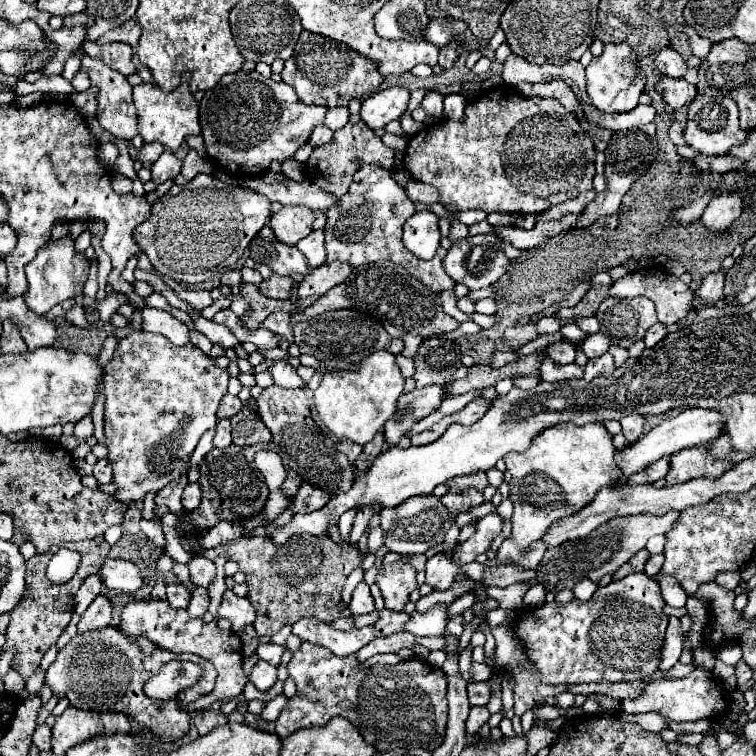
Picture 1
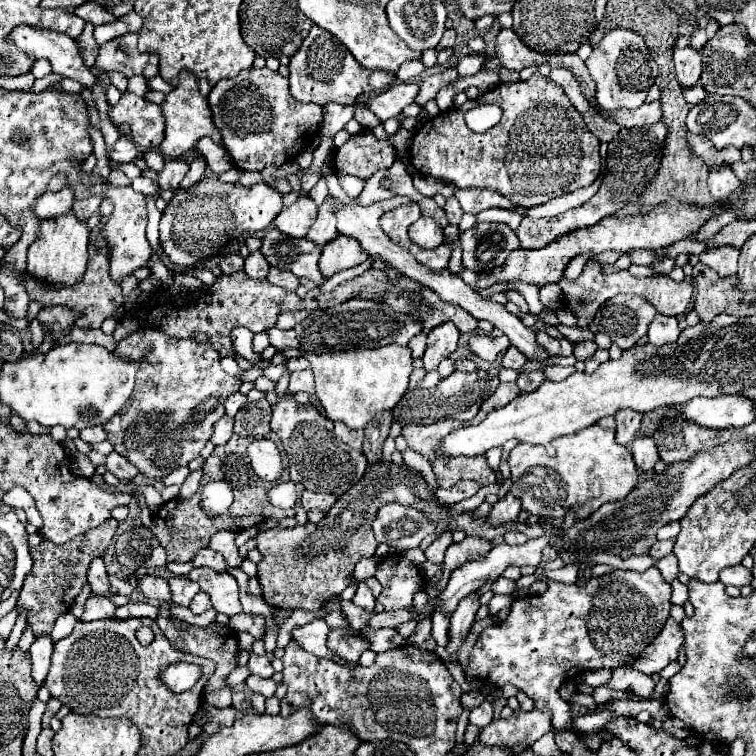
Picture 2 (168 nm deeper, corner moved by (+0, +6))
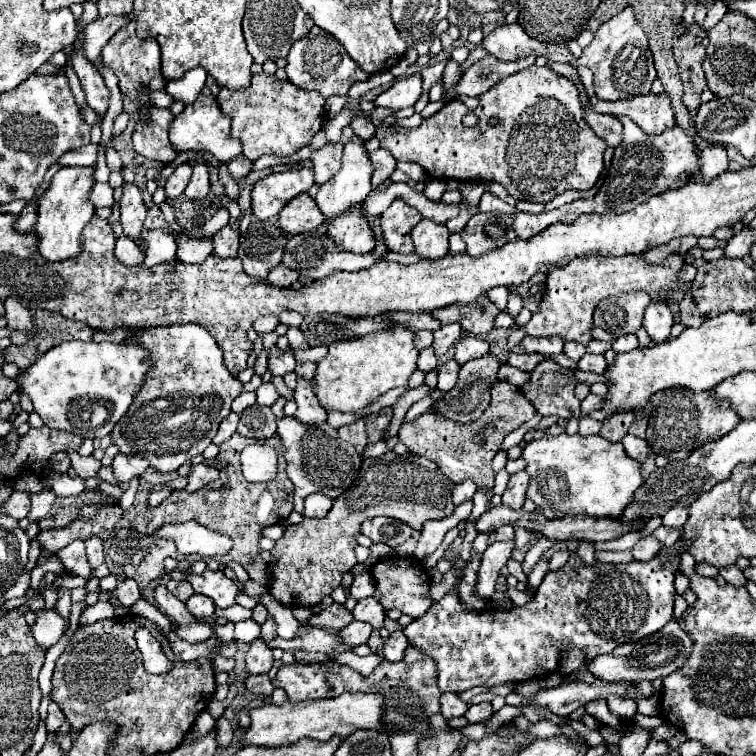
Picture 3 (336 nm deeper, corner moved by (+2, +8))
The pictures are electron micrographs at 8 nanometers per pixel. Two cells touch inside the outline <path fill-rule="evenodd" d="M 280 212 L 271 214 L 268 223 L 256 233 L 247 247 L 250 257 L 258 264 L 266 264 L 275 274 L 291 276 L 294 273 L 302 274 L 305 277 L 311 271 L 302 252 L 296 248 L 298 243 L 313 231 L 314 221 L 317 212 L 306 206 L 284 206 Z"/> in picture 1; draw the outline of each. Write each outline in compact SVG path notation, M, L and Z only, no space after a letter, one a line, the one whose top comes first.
M284 206L280 212L271 214L268 223L282 244L296 245L313 231L317 212L306 206Z
M267 223L252 238L247 247L250 257L258 264L266 264L275 274L291 276L294 273L305 277L311 271L302 252L296 245L282 244Z

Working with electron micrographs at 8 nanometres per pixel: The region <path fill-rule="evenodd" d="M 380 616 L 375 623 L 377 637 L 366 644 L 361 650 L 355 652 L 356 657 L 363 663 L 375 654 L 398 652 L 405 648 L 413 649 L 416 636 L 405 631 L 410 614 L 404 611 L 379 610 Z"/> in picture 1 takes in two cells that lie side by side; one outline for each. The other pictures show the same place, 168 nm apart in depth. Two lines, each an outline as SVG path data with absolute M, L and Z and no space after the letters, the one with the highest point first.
M379 610L380 616L375 623L377 637L390 636L405 631L407 621L410 621L410 614L404 611Z
M408 631L399 632L390 636L376 637L366 644L361 650L355 652L356 657L363 663L375 654L398 652L405 648L413 649L416 643L416 636Z

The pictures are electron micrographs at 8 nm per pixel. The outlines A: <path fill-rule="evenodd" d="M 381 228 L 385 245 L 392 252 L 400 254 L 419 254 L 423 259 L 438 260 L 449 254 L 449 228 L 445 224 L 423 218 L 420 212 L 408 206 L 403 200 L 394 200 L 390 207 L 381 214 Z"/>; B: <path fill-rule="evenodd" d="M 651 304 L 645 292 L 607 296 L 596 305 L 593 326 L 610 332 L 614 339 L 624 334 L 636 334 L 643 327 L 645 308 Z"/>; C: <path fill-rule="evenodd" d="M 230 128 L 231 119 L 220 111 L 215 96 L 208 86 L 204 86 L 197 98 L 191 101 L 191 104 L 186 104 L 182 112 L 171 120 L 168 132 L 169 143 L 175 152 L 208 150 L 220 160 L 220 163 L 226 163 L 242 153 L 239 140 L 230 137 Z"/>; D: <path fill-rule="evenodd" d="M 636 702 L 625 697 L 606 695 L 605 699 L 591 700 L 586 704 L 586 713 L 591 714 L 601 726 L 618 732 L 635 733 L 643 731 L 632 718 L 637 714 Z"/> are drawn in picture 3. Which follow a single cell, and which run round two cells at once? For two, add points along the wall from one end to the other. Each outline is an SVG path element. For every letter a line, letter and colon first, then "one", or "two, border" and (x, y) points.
A: two, border (423, 219), (410, 231), (410, 238), (415, 251)
B: one
C: one
D: two, border (605, 699), (612, 712), (625, 719), (631, 719)

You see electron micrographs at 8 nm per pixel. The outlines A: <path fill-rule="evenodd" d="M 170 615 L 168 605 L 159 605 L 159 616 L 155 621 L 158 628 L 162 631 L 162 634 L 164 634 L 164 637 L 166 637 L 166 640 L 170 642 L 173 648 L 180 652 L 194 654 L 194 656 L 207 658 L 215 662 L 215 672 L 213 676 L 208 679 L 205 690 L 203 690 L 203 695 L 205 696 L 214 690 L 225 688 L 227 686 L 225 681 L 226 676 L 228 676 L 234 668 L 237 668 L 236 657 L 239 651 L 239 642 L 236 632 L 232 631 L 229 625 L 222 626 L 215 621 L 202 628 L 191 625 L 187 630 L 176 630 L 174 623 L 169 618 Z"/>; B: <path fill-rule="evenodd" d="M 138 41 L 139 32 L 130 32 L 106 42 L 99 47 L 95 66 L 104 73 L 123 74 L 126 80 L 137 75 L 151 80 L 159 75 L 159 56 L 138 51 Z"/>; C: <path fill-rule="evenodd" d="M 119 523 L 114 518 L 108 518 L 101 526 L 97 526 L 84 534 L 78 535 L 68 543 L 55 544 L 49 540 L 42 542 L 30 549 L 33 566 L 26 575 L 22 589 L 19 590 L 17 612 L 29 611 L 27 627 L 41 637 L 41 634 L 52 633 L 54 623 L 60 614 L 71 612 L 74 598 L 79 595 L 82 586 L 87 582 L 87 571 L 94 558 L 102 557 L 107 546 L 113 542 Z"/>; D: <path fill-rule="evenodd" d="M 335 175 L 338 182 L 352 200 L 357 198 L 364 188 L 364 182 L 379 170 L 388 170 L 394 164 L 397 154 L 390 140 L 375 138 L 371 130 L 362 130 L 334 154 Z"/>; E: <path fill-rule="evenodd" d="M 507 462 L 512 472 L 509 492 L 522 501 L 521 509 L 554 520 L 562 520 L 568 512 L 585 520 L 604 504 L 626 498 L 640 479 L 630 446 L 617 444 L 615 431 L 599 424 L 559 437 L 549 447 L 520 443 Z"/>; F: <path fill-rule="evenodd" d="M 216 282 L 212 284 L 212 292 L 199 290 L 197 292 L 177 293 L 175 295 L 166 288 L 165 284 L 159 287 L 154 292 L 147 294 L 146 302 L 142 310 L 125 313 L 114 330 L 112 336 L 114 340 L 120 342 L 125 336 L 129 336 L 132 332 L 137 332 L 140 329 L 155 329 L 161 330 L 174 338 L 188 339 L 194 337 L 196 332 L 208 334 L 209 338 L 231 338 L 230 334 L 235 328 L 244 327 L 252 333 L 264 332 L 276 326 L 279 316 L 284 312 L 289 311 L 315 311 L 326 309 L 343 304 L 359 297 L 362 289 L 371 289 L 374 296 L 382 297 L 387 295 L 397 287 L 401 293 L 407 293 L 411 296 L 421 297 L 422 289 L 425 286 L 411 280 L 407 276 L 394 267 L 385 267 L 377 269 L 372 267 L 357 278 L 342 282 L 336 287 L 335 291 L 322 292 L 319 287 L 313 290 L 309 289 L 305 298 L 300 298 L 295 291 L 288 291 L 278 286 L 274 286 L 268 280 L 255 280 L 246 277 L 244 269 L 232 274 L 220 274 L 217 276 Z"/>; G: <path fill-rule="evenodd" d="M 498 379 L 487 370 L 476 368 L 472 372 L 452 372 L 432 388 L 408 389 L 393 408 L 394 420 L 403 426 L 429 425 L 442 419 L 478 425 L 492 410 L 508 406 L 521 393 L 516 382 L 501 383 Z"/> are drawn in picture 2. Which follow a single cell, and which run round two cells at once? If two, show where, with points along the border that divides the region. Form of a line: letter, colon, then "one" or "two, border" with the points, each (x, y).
A: one
B: one
C: one
D: two, border (335, 173), (347, 173), (360, 177), (364, 181)
E: one
F: one
G: two, border (500, 382), (493, 393), (479, 406), (477, 414), (470, 423)

